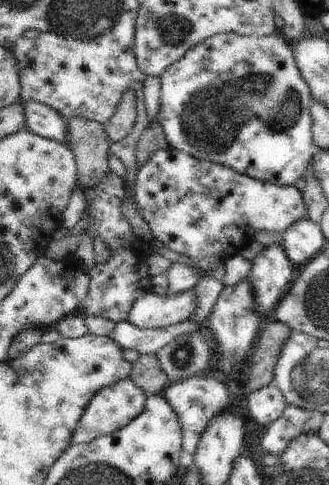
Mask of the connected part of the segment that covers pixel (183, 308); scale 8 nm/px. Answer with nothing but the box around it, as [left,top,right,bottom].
[126,288,198,330]

